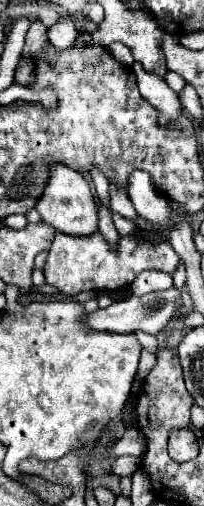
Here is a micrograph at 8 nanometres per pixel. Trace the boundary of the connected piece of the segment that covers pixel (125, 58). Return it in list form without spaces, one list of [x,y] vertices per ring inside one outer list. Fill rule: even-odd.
[[[115,42],[115,44],[111,44],[111,46],[109,46],[109,52],[111,52],[111,54],[115,56],[115,60],[117,60],[117,62],[121,62],[123,66],[131,66],[131,64],[133,64],[131,50],[129,50],[125,44]]]

